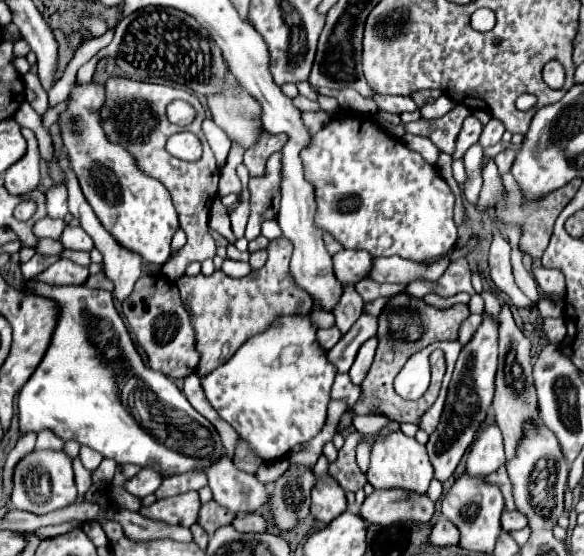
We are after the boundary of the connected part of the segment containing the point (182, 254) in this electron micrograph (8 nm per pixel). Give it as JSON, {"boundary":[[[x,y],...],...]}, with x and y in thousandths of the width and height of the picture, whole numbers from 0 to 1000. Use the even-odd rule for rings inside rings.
{"boundary":[[[187,138],[180,146],[180,167],[183,167],[183,178],[173,192],[173,225],[180,232],[183,250],[211,257],[214,268],[231,282],[235,300],[248,315],[259,315],[262,322],[276,326],[286,336],[286,344],[293,347],[300,379],[307,387],[307,405],[320,423],[320,437],[317,437],[313,448],[307,448],[300,459],[289,462],[289,469],[281,473],[274,489],[283,502],[303,505],[307,498],[317,495],[317,484],[320,484],[324,473],[368,462],[368,433],[358,419],[354,397],[358,397],[358,376],[365,369],[365,358],[372,354],[375,300],[368,293],[361,264],[354,261],[354,254],[344,239],[344,218],[351,214],[351,192],[341,185],[341,178],[327,164],[296,160],[296,156],[286,156],[286,153],[224,146],[224,142],[214,142],[214,138]],[[300,178],[324,182],[337,200],[334,218],[324,221],[320,228],[296,225],[283,207],[283,192]],[[313,232],[334,239],[341,246],[341,254],[348,257],[348,282],[341,290],[324,293],[324,290],[310,290],[310,286],[296,282],[293,275],[286,275],[286,268],[283,268],[286,250],[293,243],[313,236]]]}

